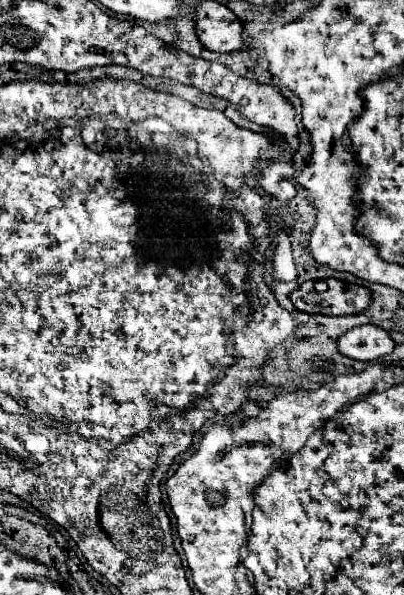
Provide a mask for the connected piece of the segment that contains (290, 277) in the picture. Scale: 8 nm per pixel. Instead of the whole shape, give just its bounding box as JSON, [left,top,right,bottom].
[273,229,297,281]

